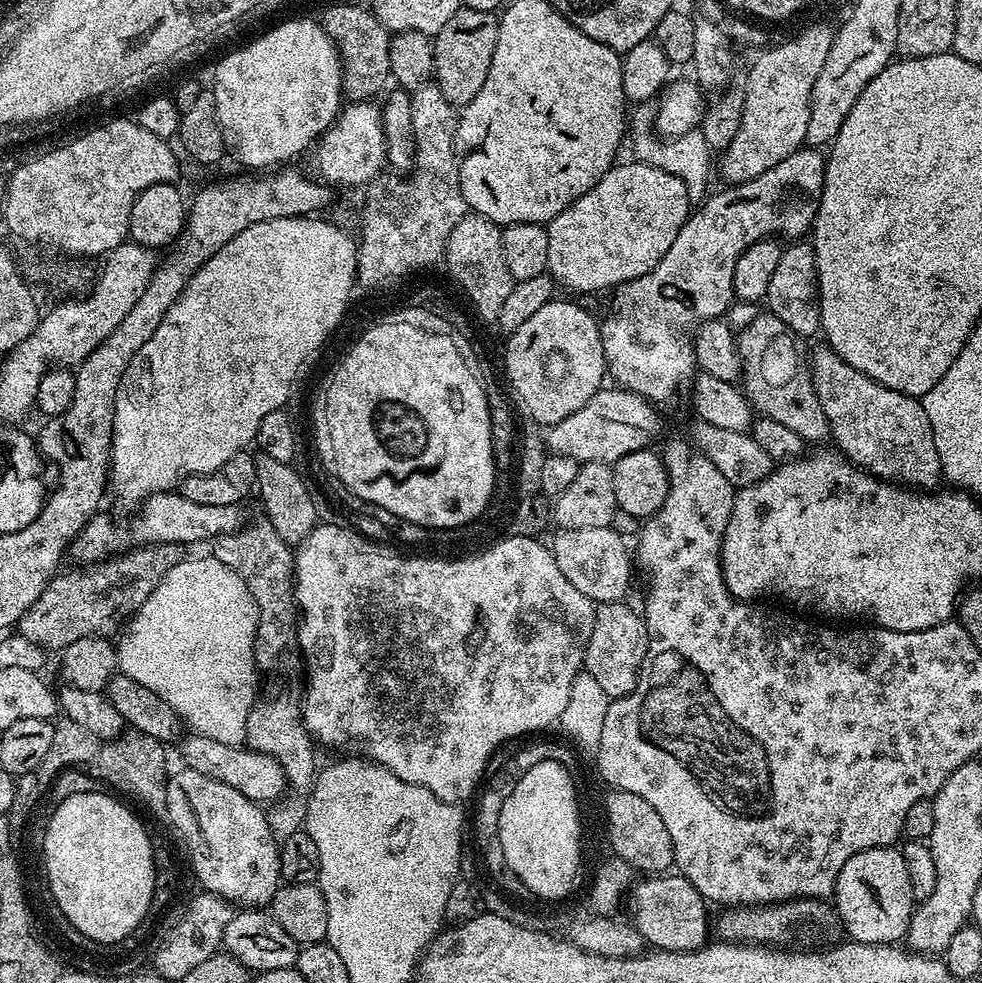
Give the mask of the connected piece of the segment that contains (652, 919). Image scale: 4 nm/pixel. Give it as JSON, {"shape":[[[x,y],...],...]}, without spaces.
{"shape":[[[662,874],[644,878],[630,898],[632,924],[651,947],[667,952],[692,952],[705,947],[708,936],[708,902],[682,874]]]}

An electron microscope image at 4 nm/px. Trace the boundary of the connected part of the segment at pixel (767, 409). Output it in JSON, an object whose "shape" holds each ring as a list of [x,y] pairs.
{"shape":[[[767,310],[761,311],[748,326],[739,329],[736,345],[740,351],[742,391],[757,413],[763,414],[774,422],[782,422],[786,430],[794,430],[794,434],[798,434],[809,445],[816,446],[829,439],[830,429],[826,414],[822,410],[822,402],[818,402],[818,394],[812,381],[809,353],[807,351],[804,353],[803,346],[796,343],[800,342],[796,333],[790,330],[790,326],[786,326],[782,318]]]}

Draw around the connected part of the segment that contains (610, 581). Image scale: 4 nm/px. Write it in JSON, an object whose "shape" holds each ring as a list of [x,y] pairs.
{"shape":[[[609,526],[607,528],[578,530],[577,532],[560,530],[557,531],[557,536],[550,541],[552,556],[555,558],[558,568],[566,574],[566,578],[570,578],[574,582],[574,586],[578,586],[578,590],[582,590],[582,594],[586,594],[586,598],[601,604],[623,601],[627,597],[624,595],[628,592],[628,583],[632,580],[634,560],[630,555],[630,548],[624,545],[623,538],[614,529],[615,527]]]}

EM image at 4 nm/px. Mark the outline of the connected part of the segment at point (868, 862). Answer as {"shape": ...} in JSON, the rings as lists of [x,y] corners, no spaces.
{"shape":[[[892,846],[871,848],[854,854],[839,865],[834,907],[844,924],[845,933],[857,944],[895,945],[903,941],[908,935],[914,911],[912,883],[903,851]]]}

